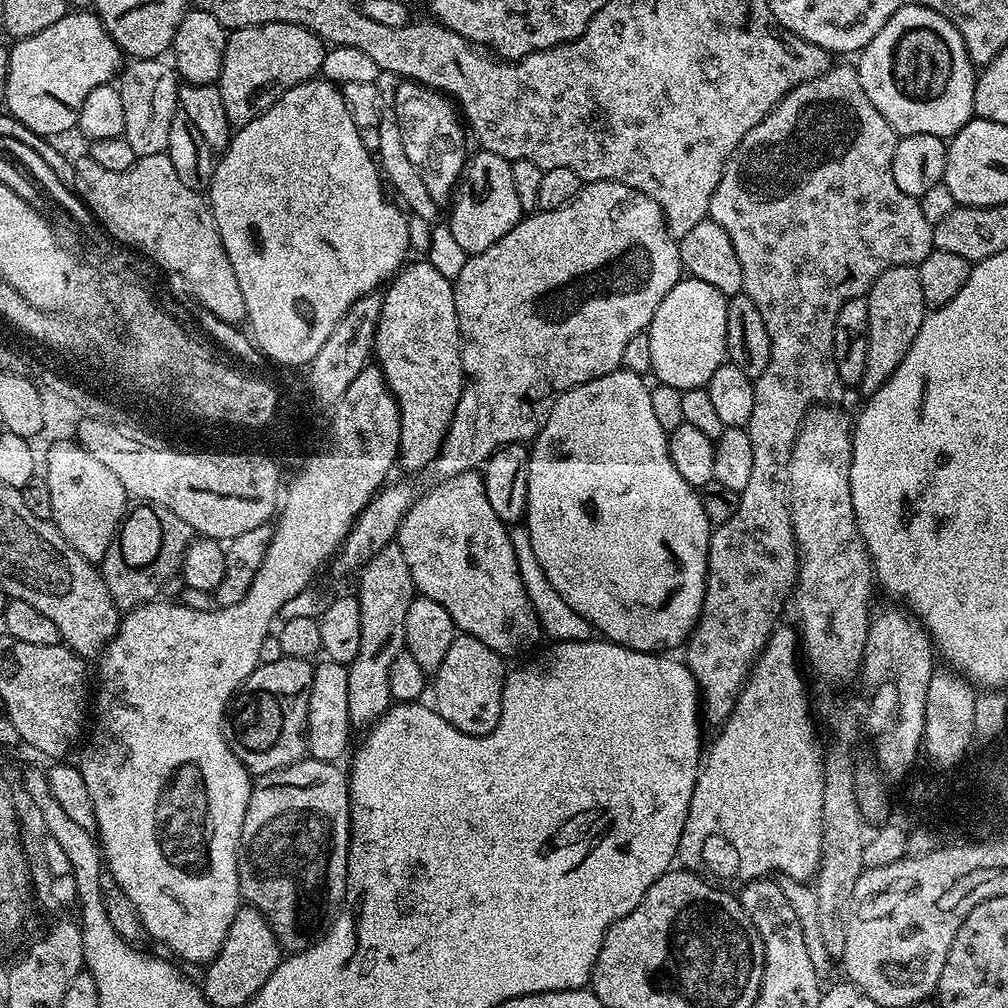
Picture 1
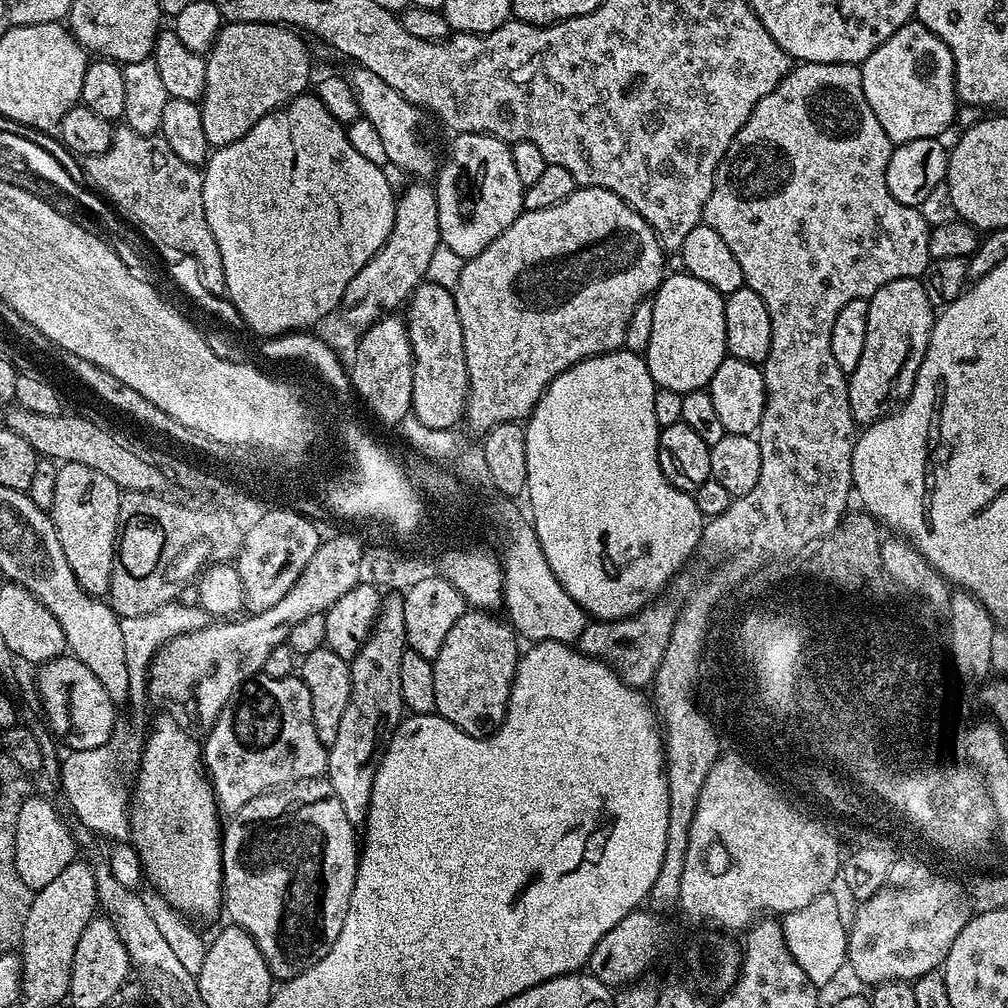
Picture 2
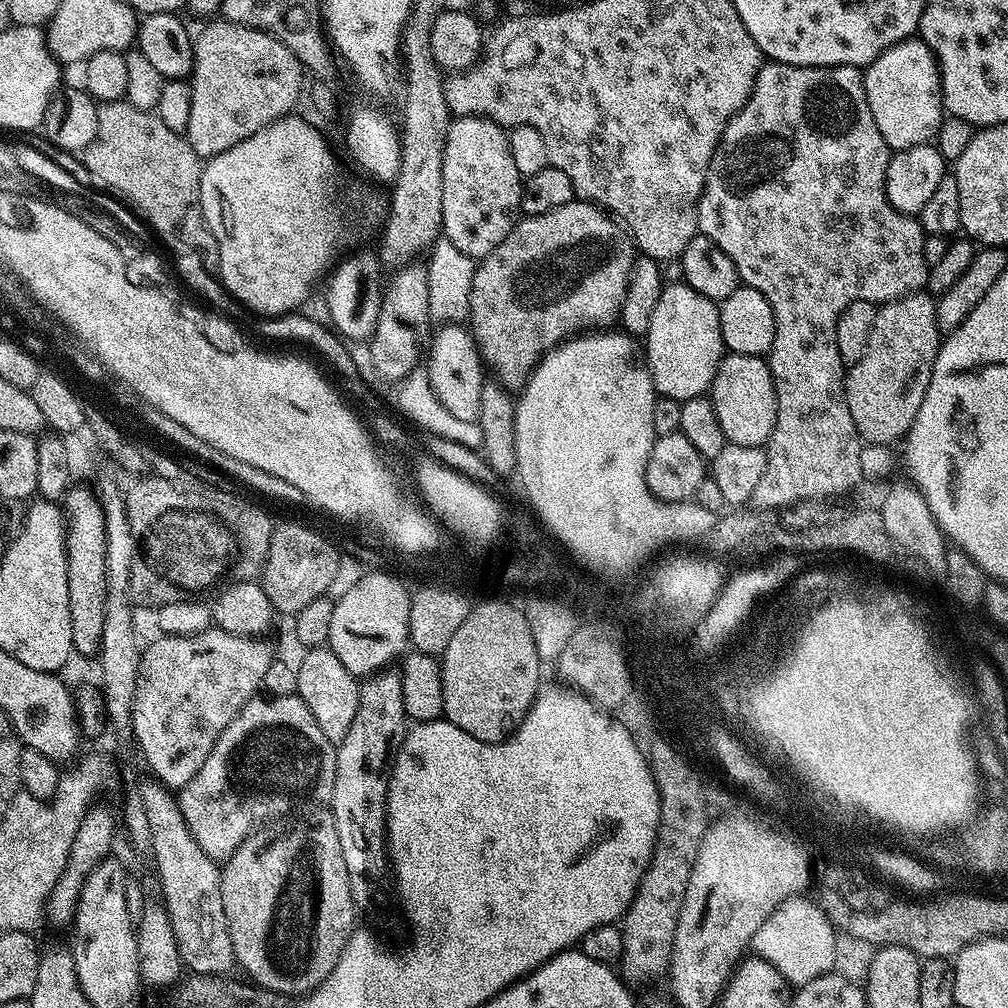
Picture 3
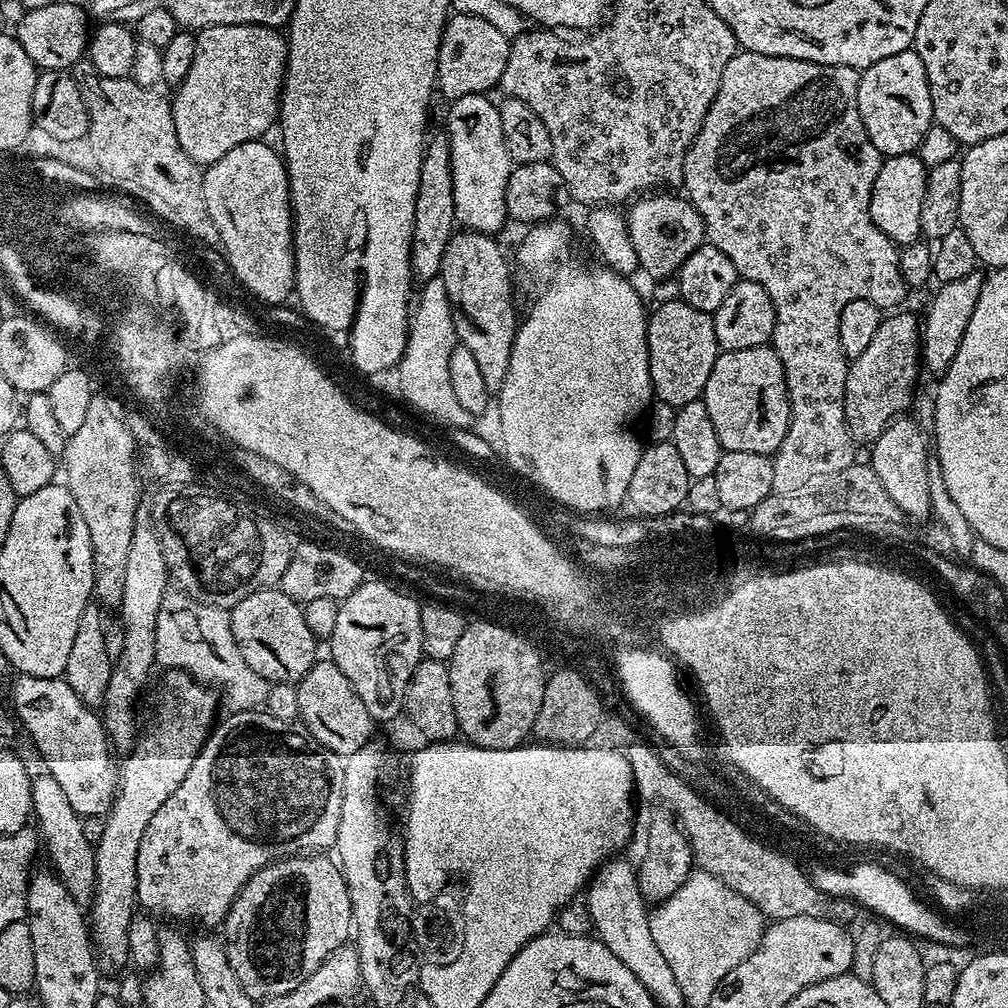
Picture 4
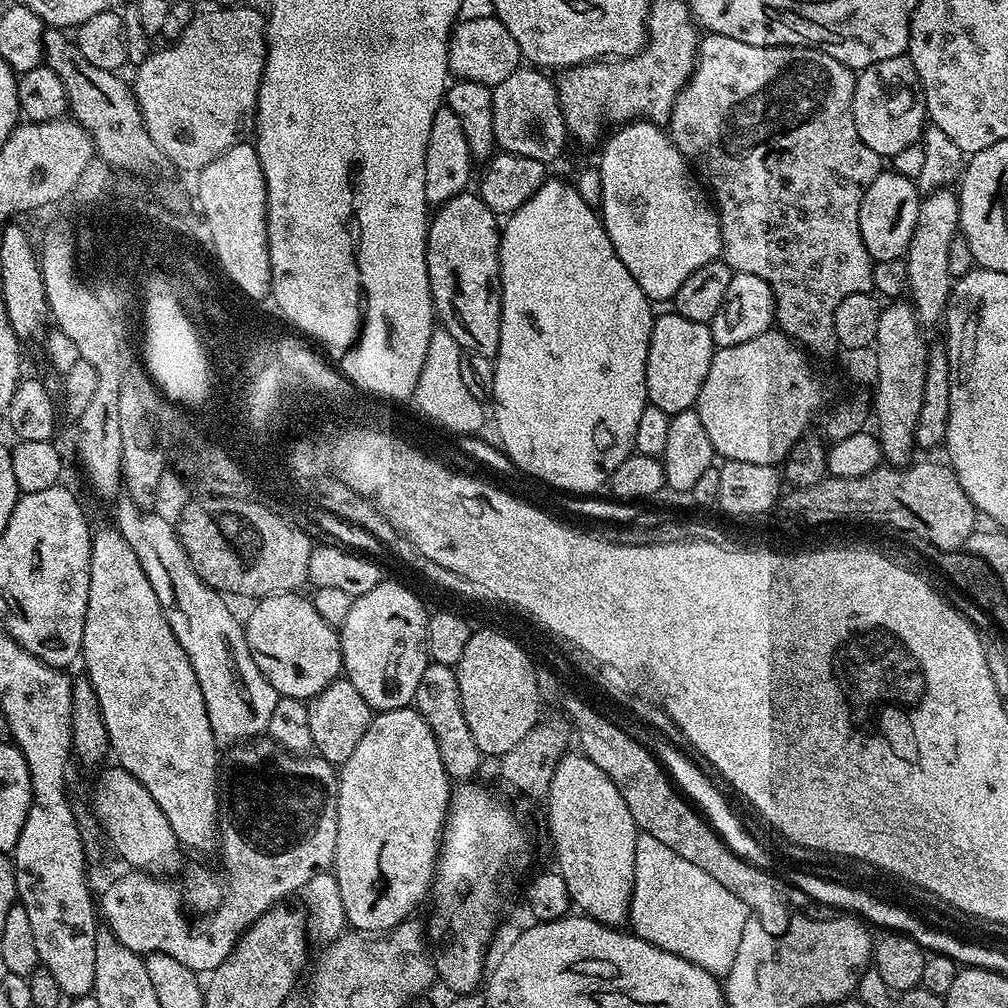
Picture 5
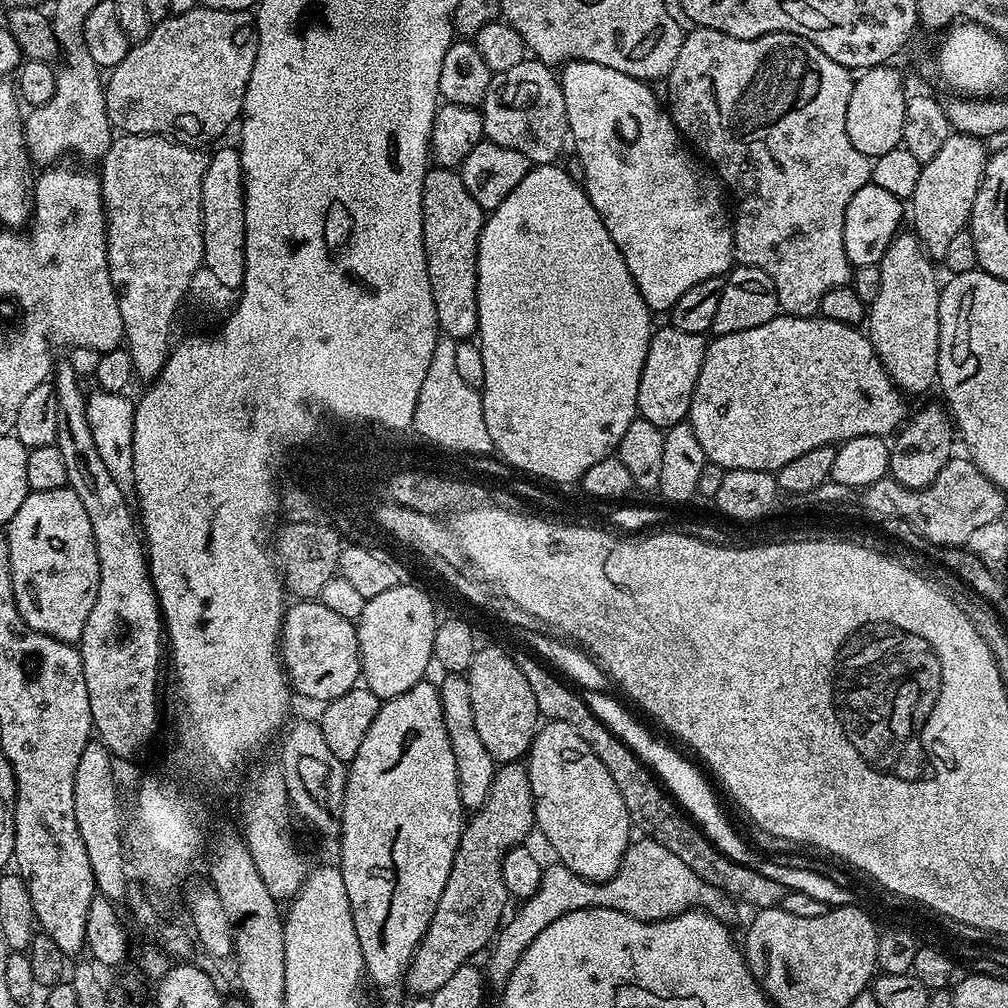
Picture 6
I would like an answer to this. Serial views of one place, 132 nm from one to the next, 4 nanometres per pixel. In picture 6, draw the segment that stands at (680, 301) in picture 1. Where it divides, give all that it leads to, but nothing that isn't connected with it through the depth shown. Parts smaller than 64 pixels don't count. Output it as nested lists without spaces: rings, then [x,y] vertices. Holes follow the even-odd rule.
[[[671,326],[657,327],[653,331],[636,399],[636,407],[643,419],[662,430],[688,420],[692,395],[696,389],[698,374],[702,374],[702,362],[707,349],[705,337],[699,332],[687,332]]]

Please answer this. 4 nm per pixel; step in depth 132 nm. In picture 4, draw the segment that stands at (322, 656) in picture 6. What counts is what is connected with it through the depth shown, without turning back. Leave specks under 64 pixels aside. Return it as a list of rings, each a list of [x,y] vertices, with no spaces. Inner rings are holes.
[[[279,587],[260,588],[251,598],[242,598],[230,613],[234,642],[254,674],[272,684],[296,684],[318,659],[318,641],[306,626],[303,607]]]

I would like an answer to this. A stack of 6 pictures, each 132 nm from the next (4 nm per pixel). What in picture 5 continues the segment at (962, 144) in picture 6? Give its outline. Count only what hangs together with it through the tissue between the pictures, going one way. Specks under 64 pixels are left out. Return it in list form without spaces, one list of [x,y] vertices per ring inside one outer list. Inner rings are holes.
[[[940,189],[921,199],[918,222],[915,223],[910,246],[904,255],[908,296],[921,327],[928,328],[939,321],[941,323],[947,313],[949,294],[954,283],[947,269],[947,259],[950,244],[959,231],[959,222],[959,199],[951,189]]]

